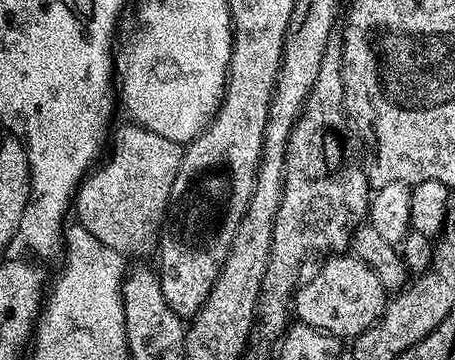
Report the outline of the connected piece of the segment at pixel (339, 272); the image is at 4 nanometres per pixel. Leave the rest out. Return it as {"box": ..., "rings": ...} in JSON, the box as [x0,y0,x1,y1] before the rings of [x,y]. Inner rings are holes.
{"box":[293,256,389,340],"rings":[[[331,256],[328,262],[308,280],[296,289],[293,295],[293,314],[300,323],[311,326],[315,330],[334,334],[342,340],[353,340],[361,332],[375,325],[383,314],[389,301],[388,291],[384,290],[381,280],[366,266],[363,261],[354,256]]]}

